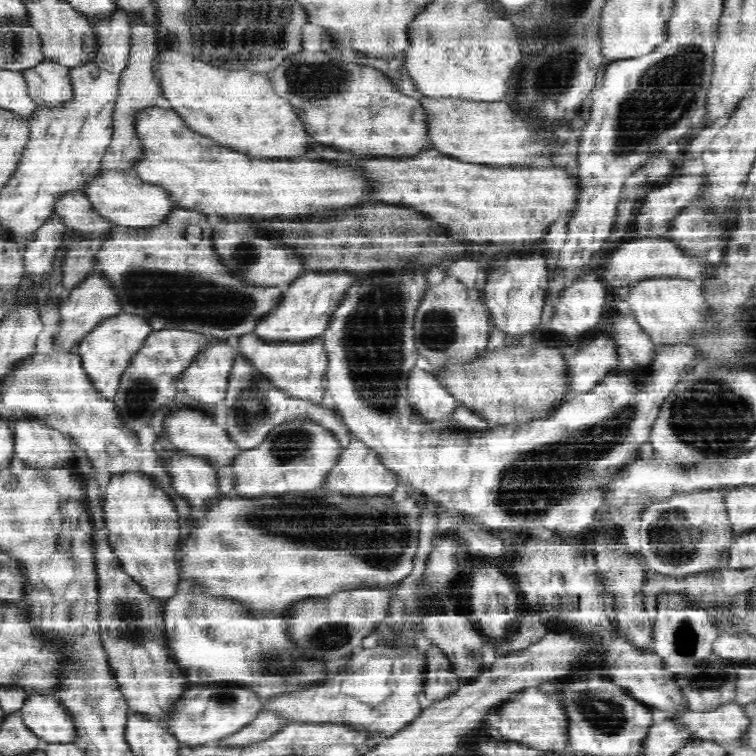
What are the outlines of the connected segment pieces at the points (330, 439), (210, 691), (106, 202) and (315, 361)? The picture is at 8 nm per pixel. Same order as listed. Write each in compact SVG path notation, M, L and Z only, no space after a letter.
M294 417L273 426L258 446L244 449L232 467L217 469L218 476L231 474L236 496L261 497L262 494L302 492L312 490L328 479L340 460L344 446L330 427L316 419Z
M232 682L192 686L185 700L177 707L174 720L165 726L178 739L181 749L196 747L210 740L228 738L244 730L265 710L264 706L254 692Z
M136 169L105 173L101 171L90 183L85 194L90 197L96 211L100 212L104 218L124 226L156 226L166 222L168 214L174 208L178 208L168 187L142 179Z
M256 333L243 335L238 351L248 355L258 369L262 369L276 385L300 398L321 401L326 394L326 376L329 372L330 357L324 335L315 336L300 342L278 339L272 341Z

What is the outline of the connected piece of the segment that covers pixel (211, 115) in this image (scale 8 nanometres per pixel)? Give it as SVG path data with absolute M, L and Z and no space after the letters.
M166 51L156 60L156 70L162 86L165 87L165 98L170 101L172 109L177 110L178 113L185 118L190 128L198 130L198 132L204 132L204 134L210 134L214 140L218 140L218 142L222 142L222 144L226 144L226 146L232 146L234 150L246 152L246 154L250 154L252 158L294 158L294 156L304 156L308 150L314 148L316 140L310 136L306 124L302 122L302 118L300 118L300 114L298 114L298 108L294 108L286 98L282 98L282 96L276 94L274 82L270 80L268 74L252 74L252 72L244 72L244 70L242 70L242 72L240 72L240 70L228 72L228 70L224 70L224 68L216 68L216 66L210 66L210 64L204 64L204 62L196 62L196 60L190 60L190 64L186 66L187 56L188 54L182 54L178 51Z

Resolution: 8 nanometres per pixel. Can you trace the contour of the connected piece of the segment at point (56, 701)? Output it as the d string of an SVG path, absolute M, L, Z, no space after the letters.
M30 694L22 708L22 716L26 726L30 726L45 745L78 739L75 715L58 696Z

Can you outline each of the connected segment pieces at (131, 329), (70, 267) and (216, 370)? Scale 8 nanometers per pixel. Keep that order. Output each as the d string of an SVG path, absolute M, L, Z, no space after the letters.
M122 311L102 319L84 338L79 346L80 356L84 361L86 372L93 378L94 385L101 390L106 398L114 398L118 392L121 376L130 366L134 356L142 349L148 335L154 331L149 319L142 315L130 314Z
M94 236L94 240L84 238L80 242L72 242L70 246L66 246L64 264L64 288L66 290L74 290L76 286L82 285L82 282L92 274L94 266L96 266L96 256L98 250L102 248L102 244L98 244L100 238Z
M224 343L210 345L198 355L189 369L182 374L188 396L202 400L204 404L218 404L225 400L234 355L237 350Z

